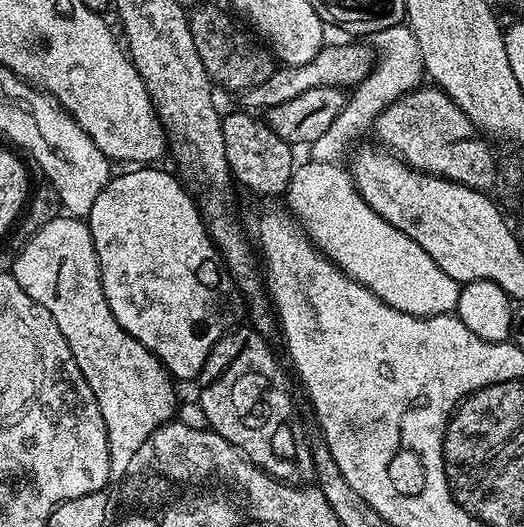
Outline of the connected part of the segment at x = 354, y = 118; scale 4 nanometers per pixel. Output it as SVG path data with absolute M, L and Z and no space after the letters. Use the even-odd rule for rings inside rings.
M401 24L373 34L372 45L377 61L386 61L386 57L390 57L390 53L406 53L406 65L402 65L402 69L398 69L398 73L394 73L394 77L390 77L390 69L371 69L369 75L351 90L344 110L340 111L335 122L308 147L308 155L311 160L334 164L343 162L345 160L343 158L345 156L347 158L358 143L356 141L373 128L374 120L396 99L410 93L423 82L425 76L423 56L420 52L420 45L416 42L416 37L409 26Z

